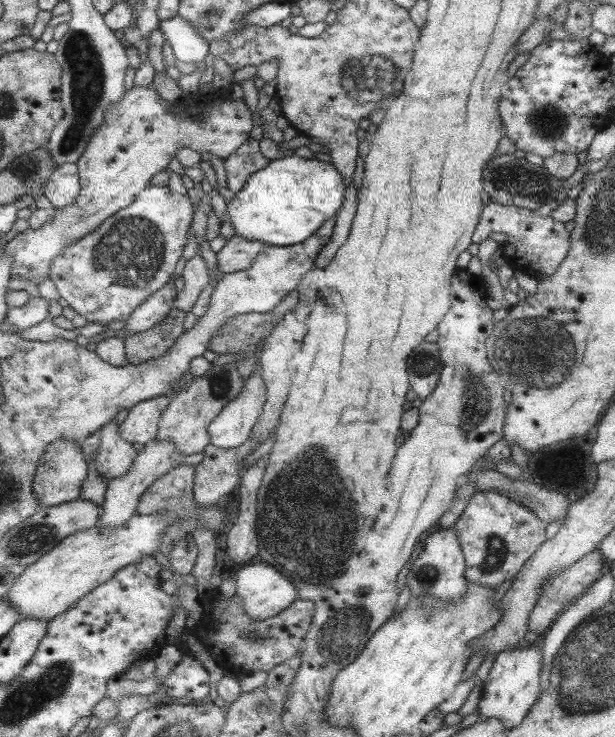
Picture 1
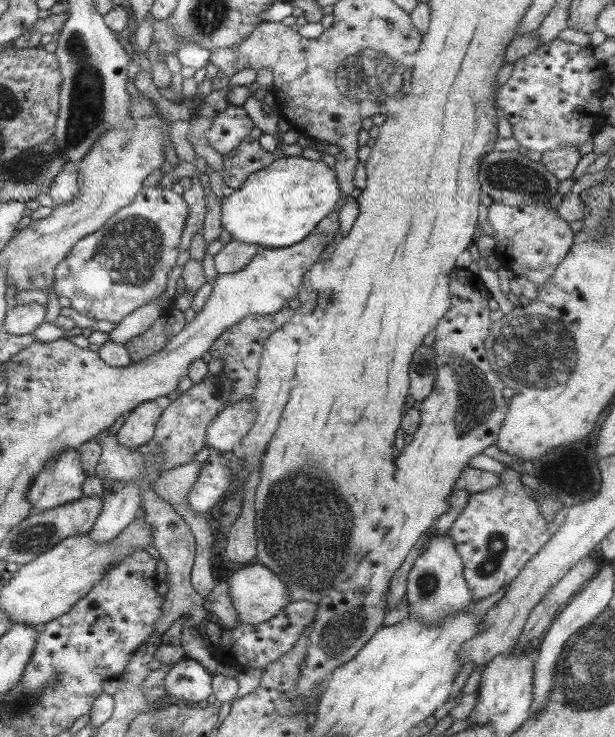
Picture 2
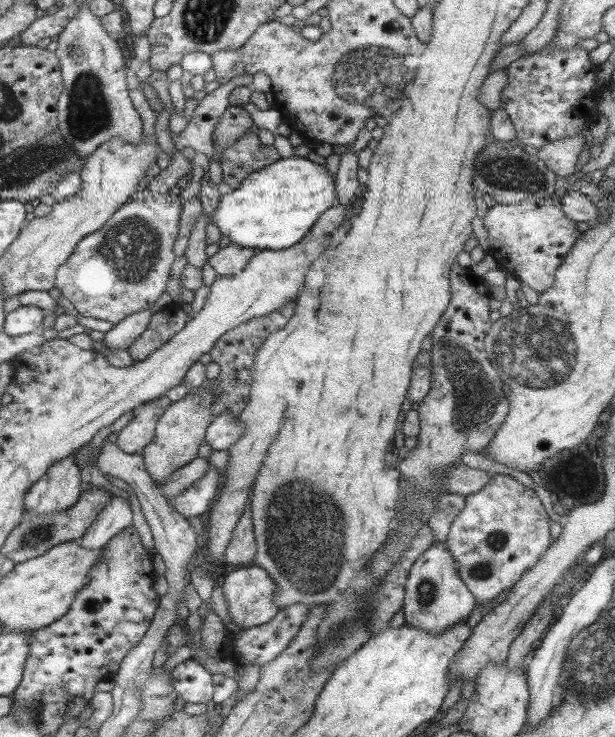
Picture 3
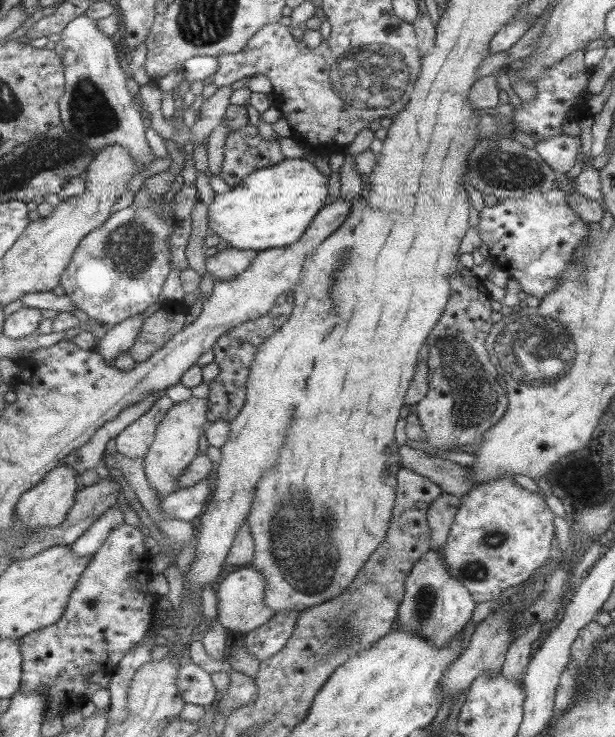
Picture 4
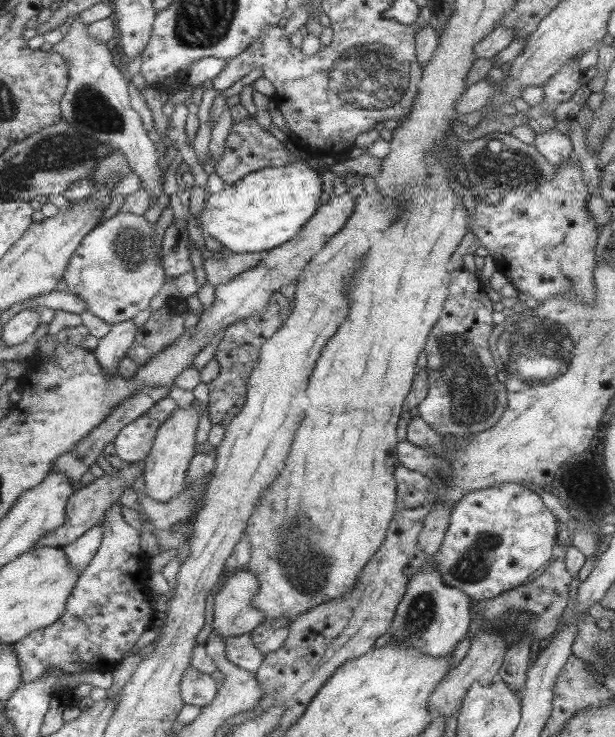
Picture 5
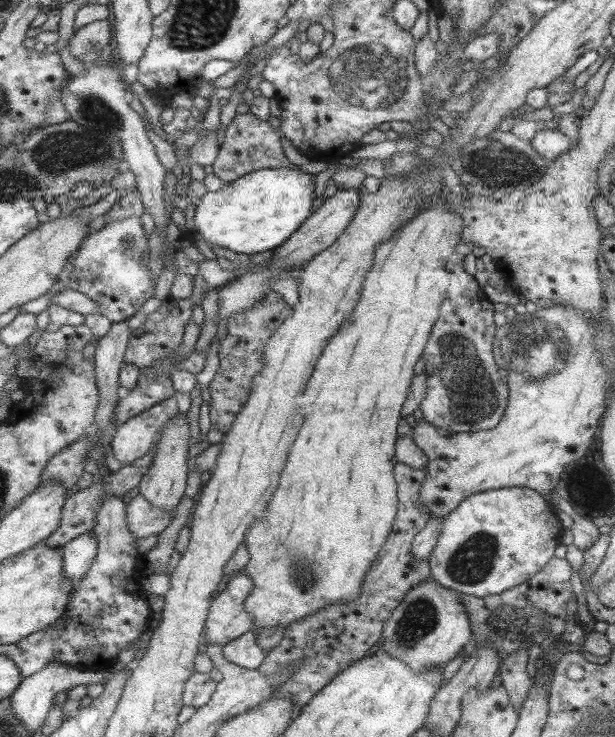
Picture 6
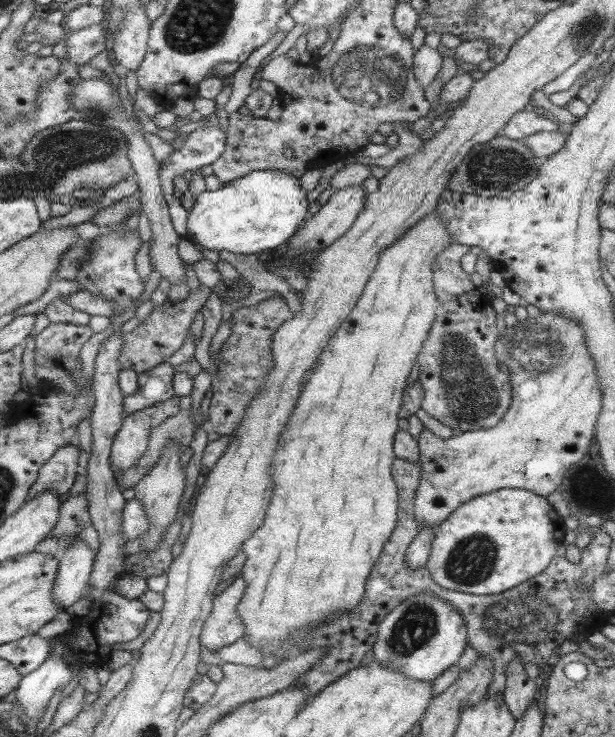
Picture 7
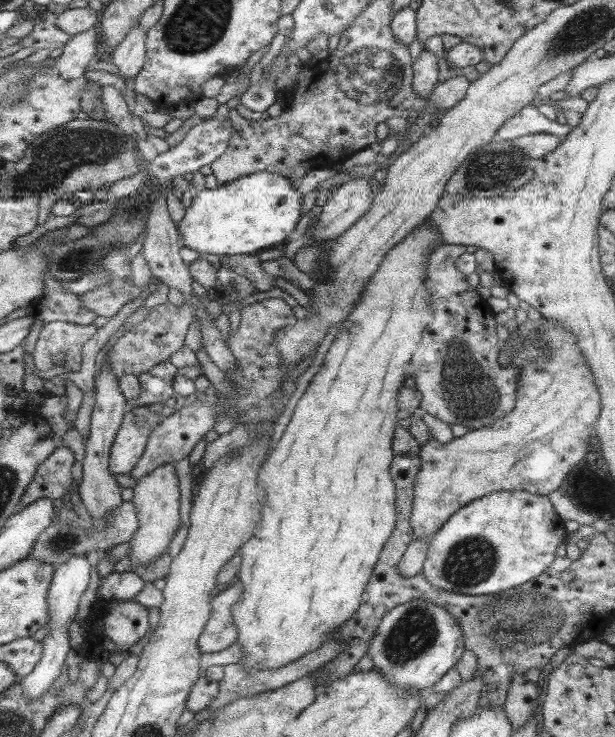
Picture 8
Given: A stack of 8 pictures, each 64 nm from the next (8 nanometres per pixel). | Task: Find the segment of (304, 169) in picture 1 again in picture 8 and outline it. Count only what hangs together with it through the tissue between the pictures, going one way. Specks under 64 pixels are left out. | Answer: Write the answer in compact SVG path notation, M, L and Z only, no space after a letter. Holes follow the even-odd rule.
M259 171L218 185L214 190L205 189L197 192L191 199L189 207L185 208L177 230L182 236L184 246L195 250L198 255L211 254L220 257L253 255L257 250L273 248L275 244L283 242L287 234L293 232L299 216L301 216L301 196L293 188L291 181L283 175Z

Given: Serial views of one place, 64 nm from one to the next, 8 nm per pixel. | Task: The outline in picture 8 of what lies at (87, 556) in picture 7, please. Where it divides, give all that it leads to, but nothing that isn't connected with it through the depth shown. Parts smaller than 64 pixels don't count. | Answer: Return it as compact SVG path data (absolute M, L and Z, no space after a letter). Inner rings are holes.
M79 553L64 563L56 566L52 577L50 589L47 590L47 608L50 618L45 624L49 630L45 628L45 637L40 641L43 650L39 662L35 663L33 670L28 672L25 677L20 677L20 685L22 686L23 694L27 700L38 700L42 694L52 689L51 684L61 676L61 668L63 668L63 659L69 650L69 641L67 637L66 624L70 624L75 619L74 614L77 609L79 598L87 588L89 580L89 571L91 566L87 561L85 553Z

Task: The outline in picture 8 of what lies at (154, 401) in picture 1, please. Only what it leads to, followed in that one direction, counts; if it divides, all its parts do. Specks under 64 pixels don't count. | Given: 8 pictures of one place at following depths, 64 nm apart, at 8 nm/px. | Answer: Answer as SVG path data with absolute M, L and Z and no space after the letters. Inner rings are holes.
M173 393L167 400L159 403L149 403L143 406L135 405L128 408L122 416L121 428L118 429L117 435L110 449L109 466L111 476L117 474L129 474L138 464L139 458L143 455L143 450L146 449L146 442L149 439L150 433L154 428L168 416L175 413L181 407L187 404L185 397Z

